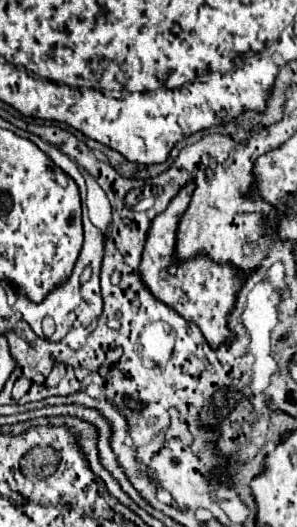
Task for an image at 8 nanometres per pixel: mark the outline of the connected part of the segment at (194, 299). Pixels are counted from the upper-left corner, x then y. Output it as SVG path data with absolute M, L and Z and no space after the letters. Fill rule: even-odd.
M192 182L184 186L184 190L172 198L168 208L152 220L152 226L146 234L138 274L156 300L176 310L184 320L194 322L202 330L208 344L216 350L234 338L234 332L228 330L228 316L236 306L236 294L244 286L244 280L238 276L234 266L212 262L212 258L204 258L204 254L196 254L196 258L190 258L188 262L176 262L176 230L184 210L188 210L194 188L196 186L192 186Z

